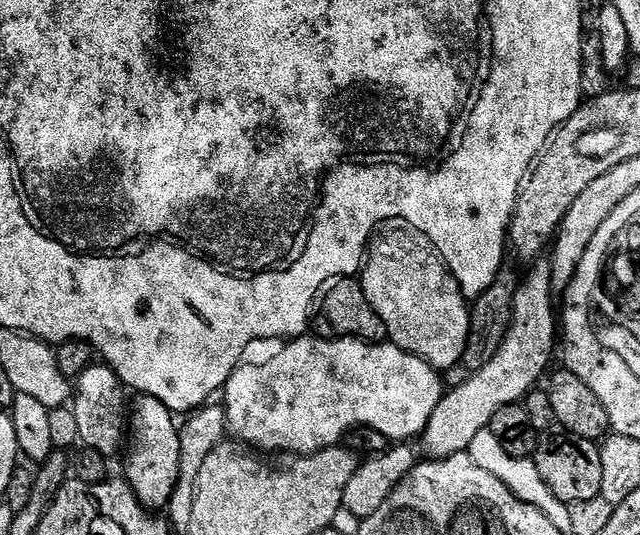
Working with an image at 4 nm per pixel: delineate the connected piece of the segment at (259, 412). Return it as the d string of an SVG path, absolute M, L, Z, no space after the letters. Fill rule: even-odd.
M304 335L288 340L284 349L279 349L272 355L268 361L263 361L260 365L240 364L238 369L231 370L226 378L225 384L221 389L221 408L227 414L227 433L230 434L236 442L242 443L252 450L262 451L267 455L277 453L316 453L322 449L329 449L338 446L344 440L344 437L351 430L360 426L365 428L375 428L382 436L388 438L391 443L407 443L412 439L418 438L423 429L429 423L433 411L437 411L437 403L441 403L445 392L445 381L441 376L440 370L434 369L429 362L405 351L401 347L390 343L371 344L357 337L339 337L335 340L327 340L316 335Z

